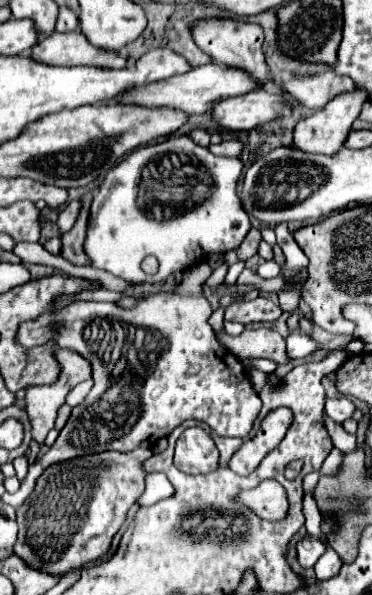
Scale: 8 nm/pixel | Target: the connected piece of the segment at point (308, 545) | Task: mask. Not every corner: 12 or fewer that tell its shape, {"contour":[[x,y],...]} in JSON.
{"contour":[[306,536],[298,544],[298,562],[312,568],[326,544]]}

